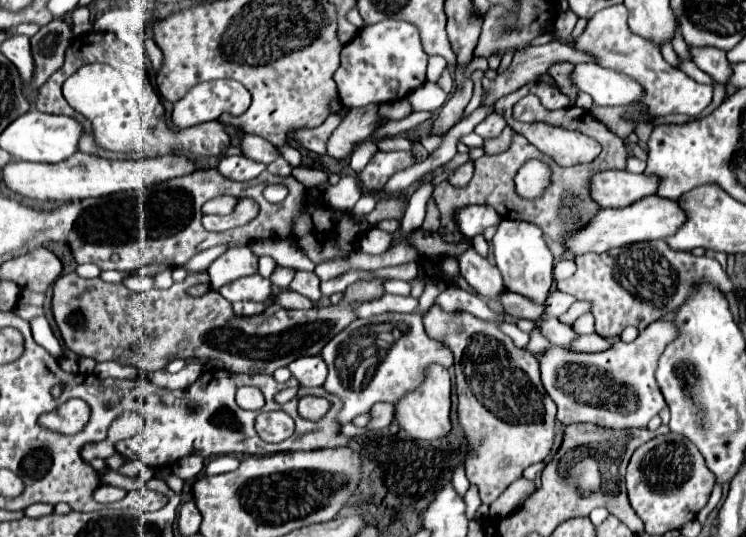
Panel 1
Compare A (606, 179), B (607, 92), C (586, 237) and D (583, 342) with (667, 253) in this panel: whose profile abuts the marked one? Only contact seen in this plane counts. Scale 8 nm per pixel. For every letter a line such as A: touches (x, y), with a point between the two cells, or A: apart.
A: apart
B: apart
C: touches (619, 247)
D: touches (603, 336)

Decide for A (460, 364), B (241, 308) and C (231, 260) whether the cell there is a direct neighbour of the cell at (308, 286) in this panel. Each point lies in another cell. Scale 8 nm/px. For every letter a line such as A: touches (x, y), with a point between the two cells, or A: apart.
A: apart
B: apart
C: apart

